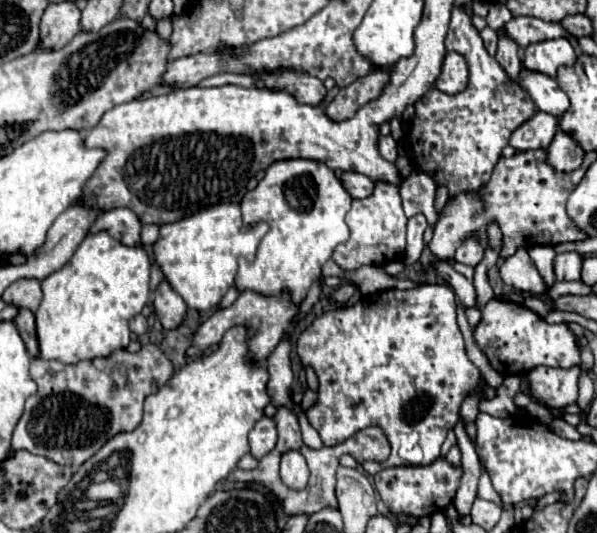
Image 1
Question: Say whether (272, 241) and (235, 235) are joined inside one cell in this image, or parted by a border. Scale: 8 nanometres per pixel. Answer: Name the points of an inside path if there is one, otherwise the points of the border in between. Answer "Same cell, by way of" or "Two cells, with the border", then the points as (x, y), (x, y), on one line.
Two cells, with the border (239, 204), (245, 228), (259, 222), (266, 222), (268, 224), (268, 232), (263, 236), (257, 248), (255, 259), (251, 263), (245, 262)

